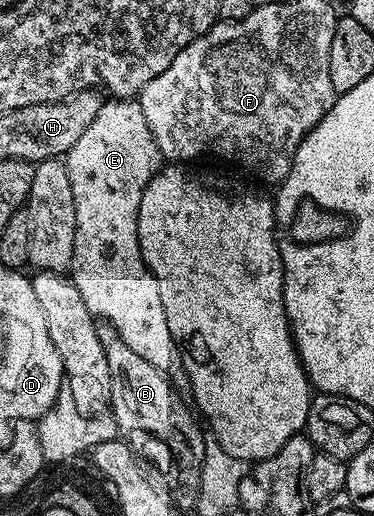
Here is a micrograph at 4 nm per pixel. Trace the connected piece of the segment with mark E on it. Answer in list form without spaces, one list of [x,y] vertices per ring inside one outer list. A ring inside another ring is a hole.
[[[113,99],[101,102],[94,121],[86,128],[86,133],[74,141],[66,156],[70,173],[70,189],[74,189],[74,213],[76,232],[74,233],[74,253],[70,266],[70,278],[82,295],[86,309],[93,316],[102,315],[110,326],[120,334],[122,341],[138,353],[154,369],[167,375],[172,386],[181,396],[191,396],[192,386],[186,373],[180,351],[174,337],[170,337],[170,325],[166,325],[166,312],[162,309],[162,296],[158,293],[158,281],[144,264],[138,241],[138,209],[146,185],[156,176],[162,166],[162,156],[146,125],[146,113],[142,113],[139,102],[132,99]]]

